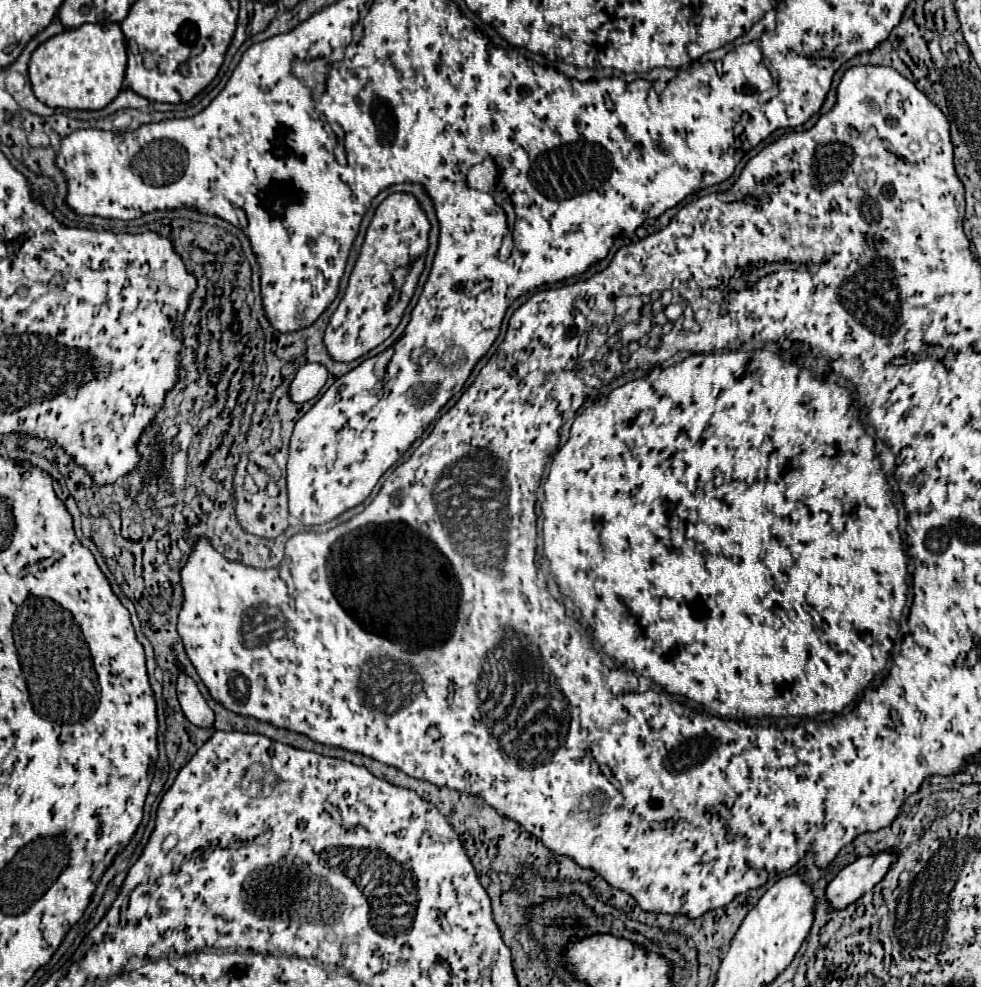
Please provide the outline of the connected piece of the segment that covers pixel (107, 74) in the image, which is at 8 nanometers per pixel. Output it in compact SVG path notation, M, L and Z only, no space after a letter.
M83 24L43 42L29 60L28 78L35 96L51 108L101 110L123 90L125 68L127 48L119 24Z

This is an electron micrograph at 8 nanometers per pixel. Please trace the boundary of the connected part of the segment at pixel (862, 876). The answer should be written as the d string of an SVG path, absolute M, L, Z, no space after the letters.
M883 852L877 856L857 858L853 864L845 866L825 890L829 906L835 906L835 910L843 910L843 906L857 902L863 894L867 894L867 890L873 890L873 886L883 880L893 860L895 854Z

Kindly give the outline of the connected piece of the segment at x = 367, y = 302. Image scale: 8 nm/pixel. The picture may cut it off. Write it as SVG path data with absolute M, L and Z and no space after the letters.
M391 194L379 204L365 234L355 268L349 276L345 296L341 298L325 330L323 344L335 362L353 362L365 356L369 350L383 344L397 328L425 266L425 254L429 246L427 238L429 220L411 194Z

